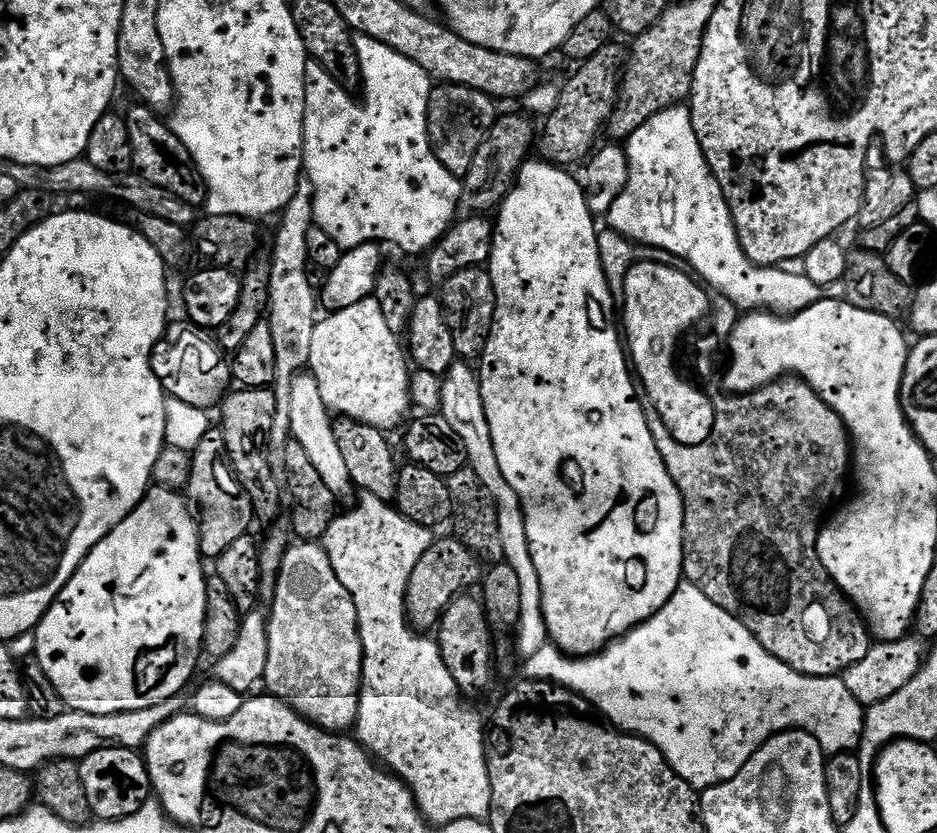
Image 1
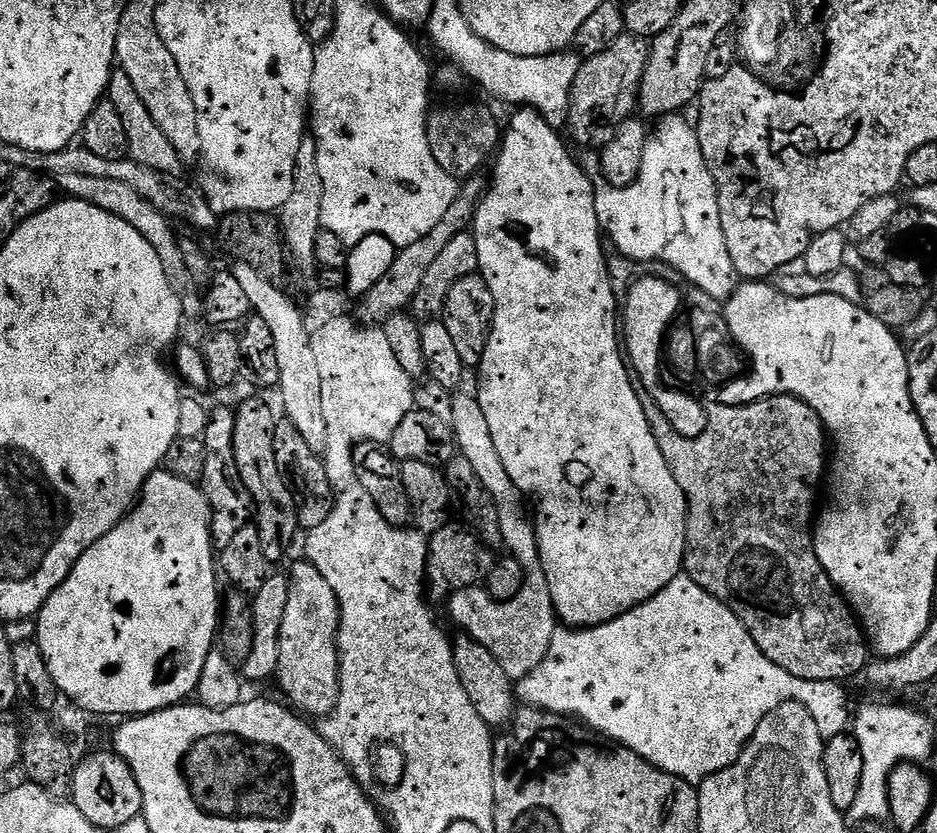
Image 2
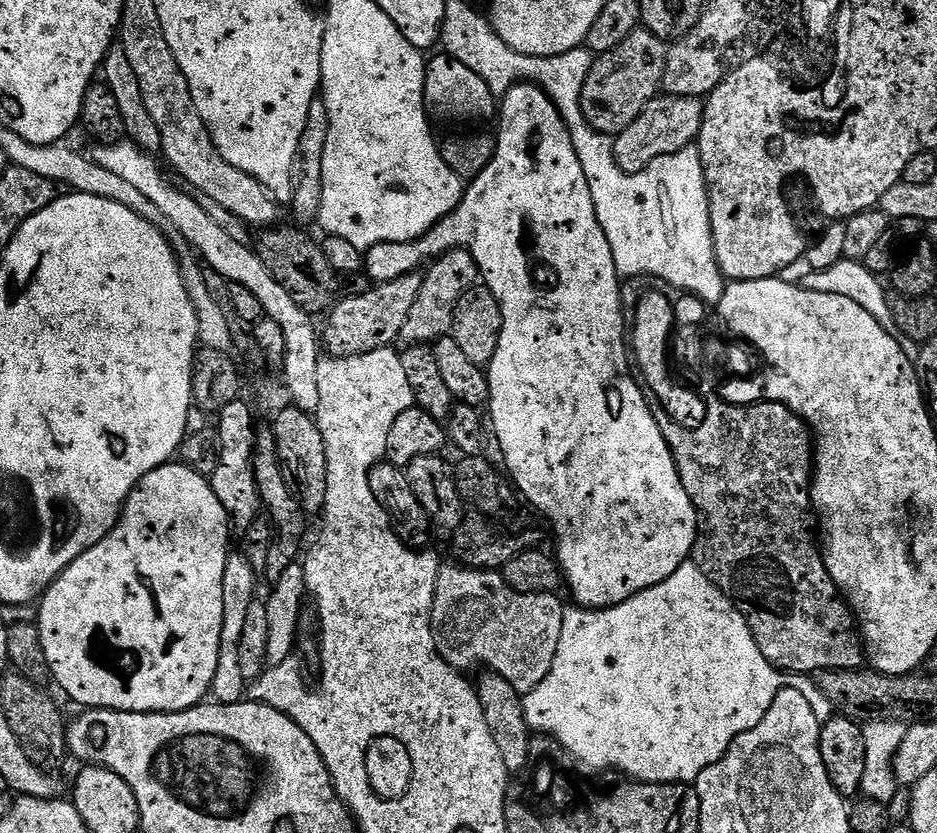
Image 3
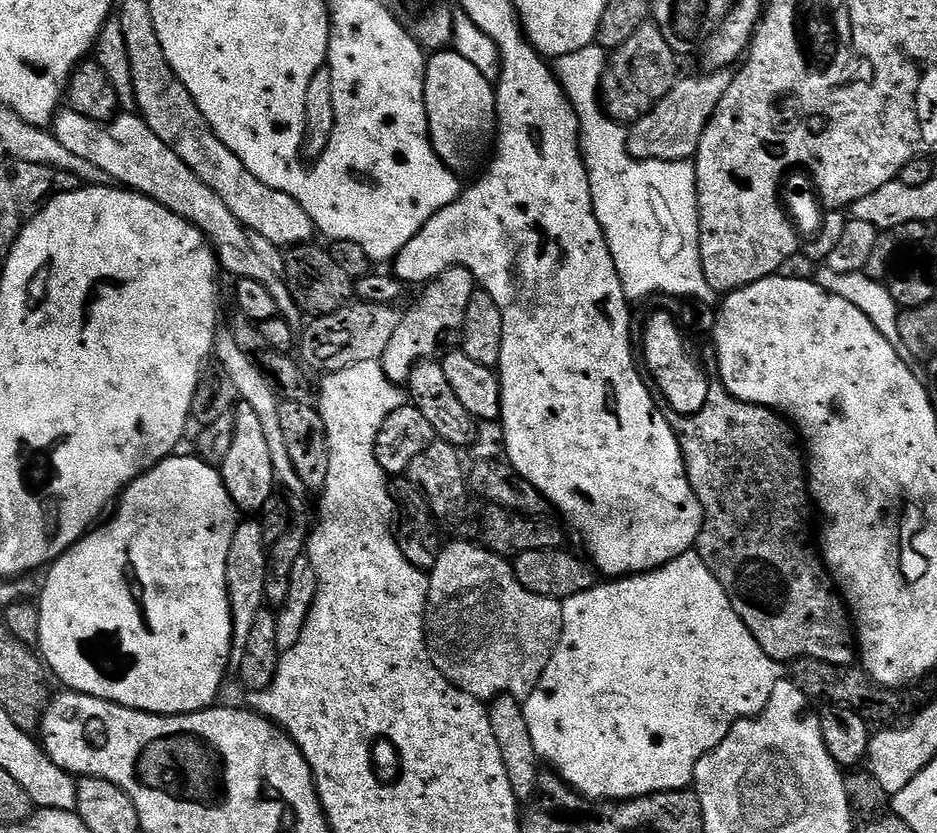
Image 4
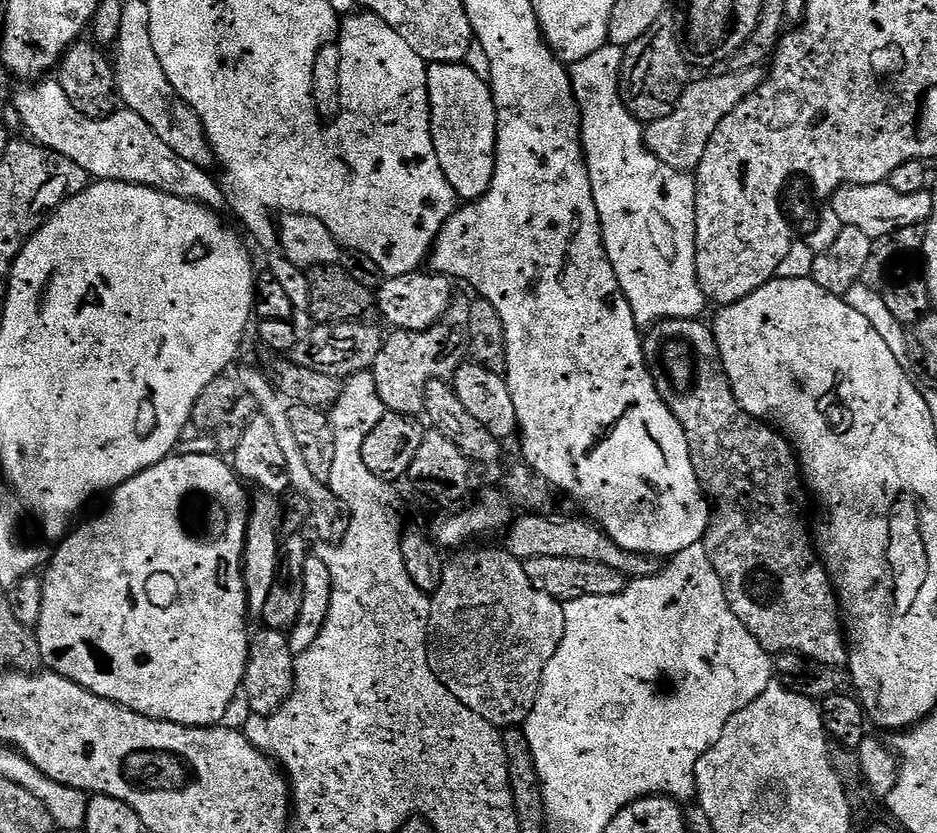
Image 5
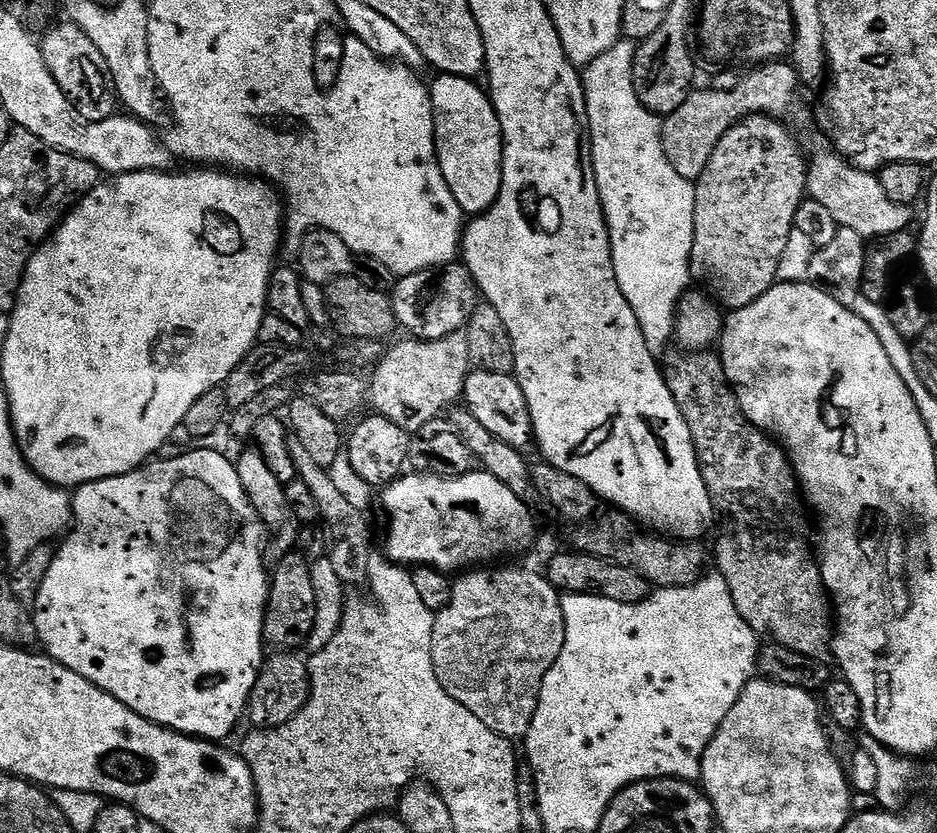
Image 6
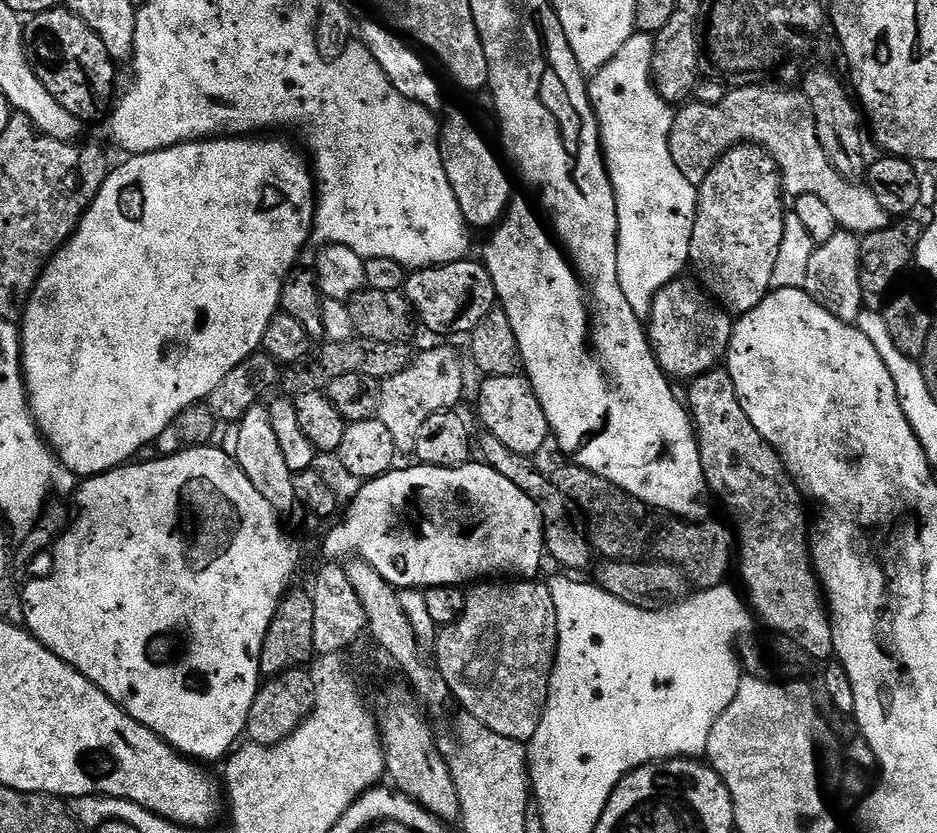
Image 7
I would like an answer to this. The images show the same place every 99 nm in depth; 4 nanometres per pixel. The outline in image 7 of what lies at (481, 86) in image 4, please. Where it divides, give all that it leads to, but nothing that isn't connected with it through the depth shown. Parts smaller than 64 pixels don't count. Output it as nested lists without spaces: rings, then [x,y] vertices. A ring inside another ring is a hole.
[[[456,112],[438,132],[440,157],[450,178],[450,190],[458,198],[458,210],[462,210],[464,222],[469,229],[485,228],[491,230],[504,219],[510,199],[510,180],[504,177],[504,168],[500,165],[501,153],[492,149],[484,132],[464,112]]]

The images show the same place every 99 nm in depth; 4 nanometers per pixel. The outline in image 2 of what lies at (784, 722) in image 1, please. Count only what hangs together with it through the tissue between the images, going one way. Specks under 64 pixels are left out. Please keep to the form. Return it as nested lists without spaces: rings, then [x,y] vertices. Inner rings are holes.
[[[686,574],[676,576],[674,582],[670,582],[654,598],[642,602],[636,608],[631,608],[626,614],[622,614],[610,622],[600,624],[597,628],[557,627],[556,633],[550,641],[550,648],[546,653],[545,660],[532,673],[515,681],[514,687],[517,701],[521,705],[529,708],[543,708],[546,712],[557,712],[559,716],[575,718],[579,723],[591,729],[593,733],[601,732],[601,734],[596,734],[601,737],[609,736],[612,739],[609,741],[634,750],[655,768],[660,768],[666,774],[680,776],[689,782],[703,782],[707,776],[718,774],[731,766],[742,754],[750,737],[758,730],[762,718],[766,718],[766,714],[778,710],[778,706],[791,700],[806,706],[806,710],[810,710],[810,718],[814,718],[814,722],[818,722],[818,734],[824,741],[835,736],[845,735],[850,728],[850,708],[848,712],[848,696],[844,693],[845,685],[843,683],[834,680],[794,678],[794,674],[782,670],[782,666],[774,666],[774,662],[770,662],[770,658],[766,658],[766,654],[762,654],[762,650],[758,650],[754,638],[750,638],[746,626],[742,626],[739,618],[725,604],[718,602],[718,598],[706,594],[706,590],[702,590],[702,586],[698,586],[698,582],[694,582]]]

